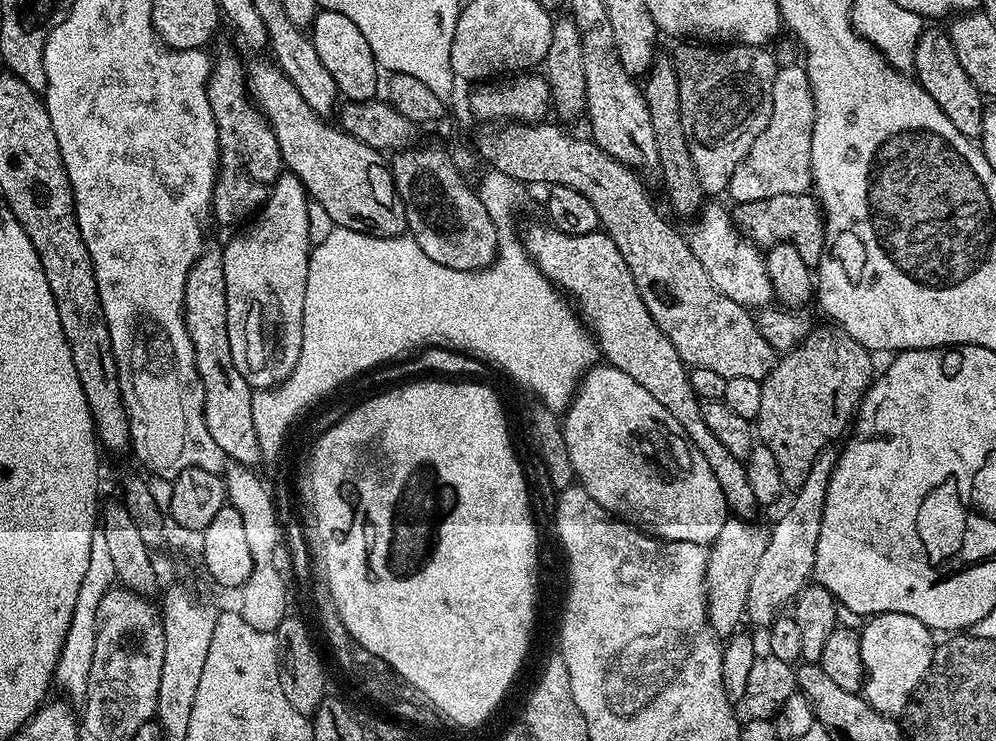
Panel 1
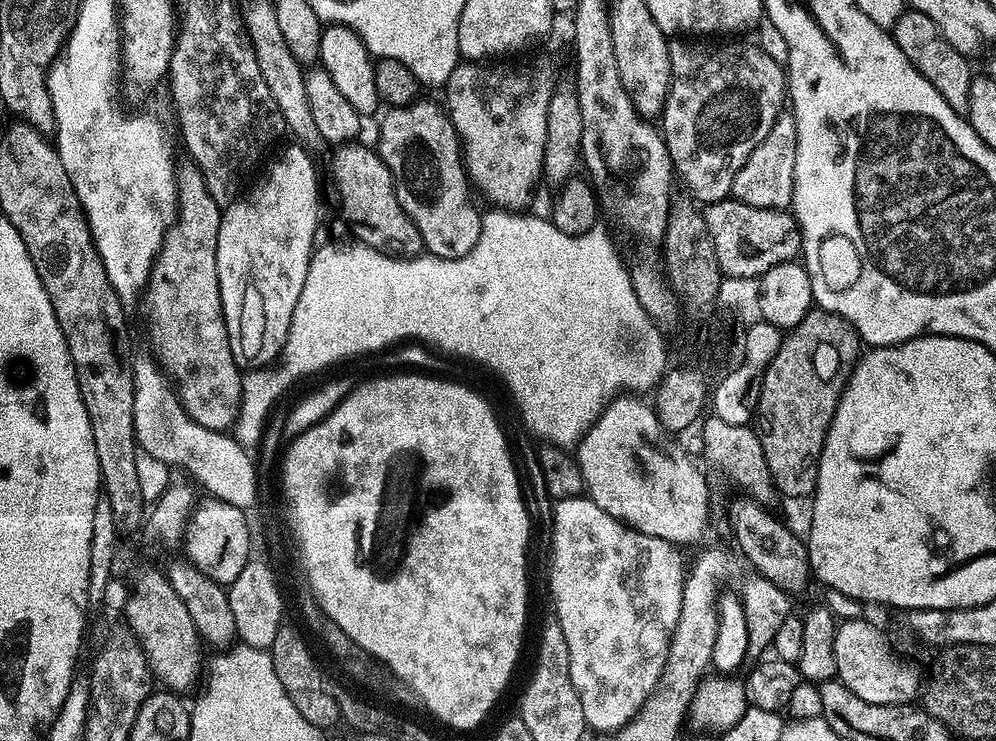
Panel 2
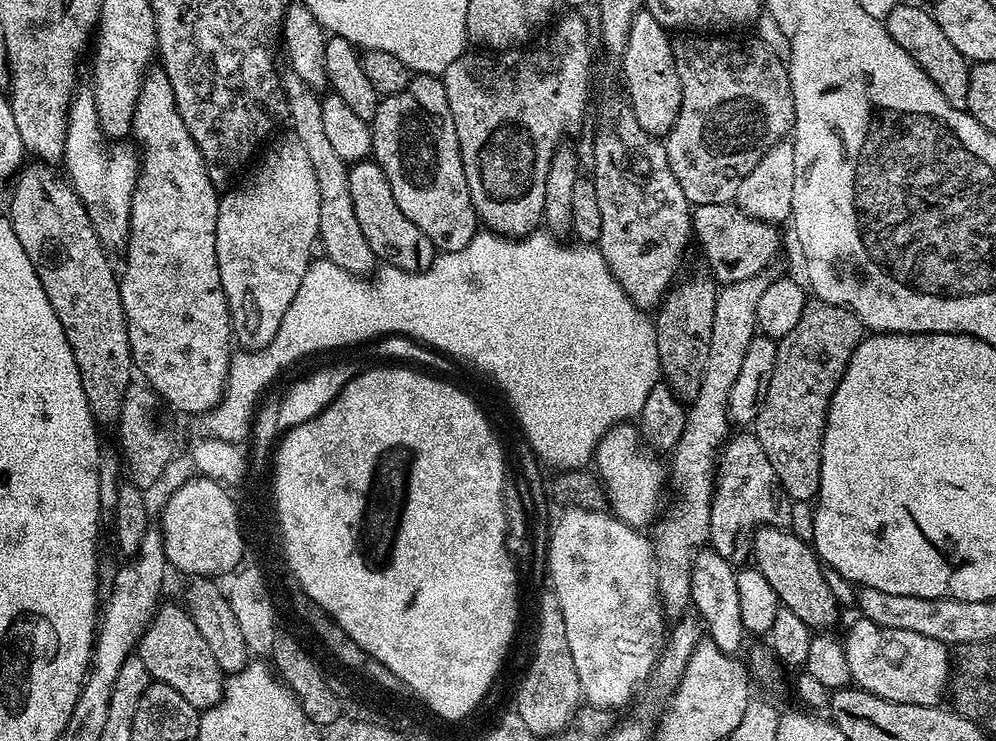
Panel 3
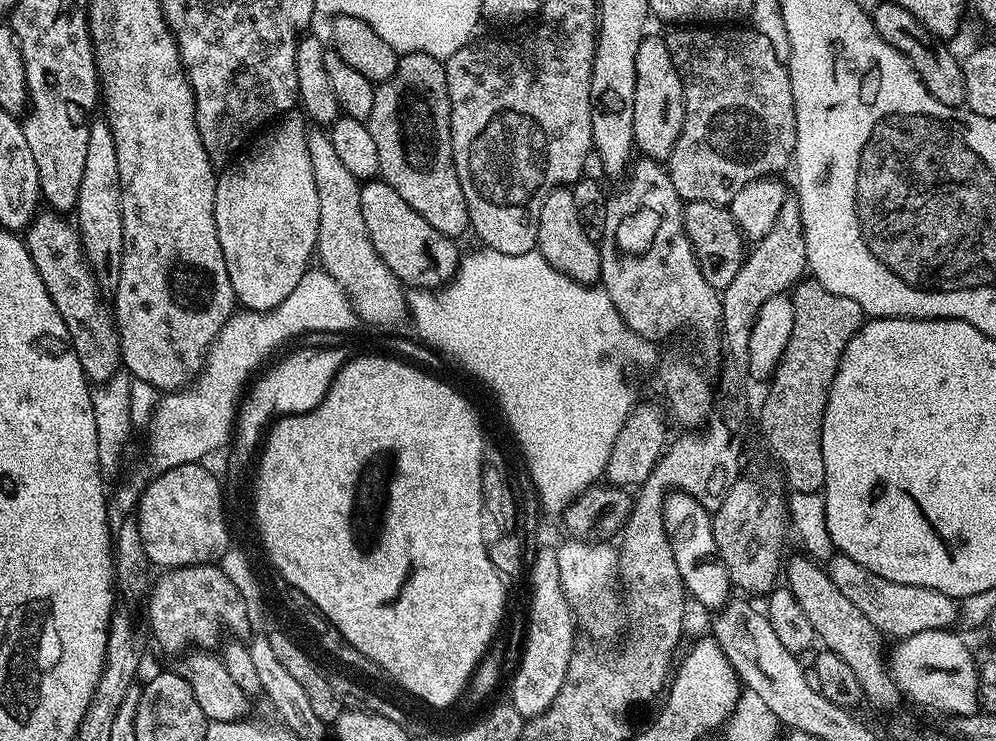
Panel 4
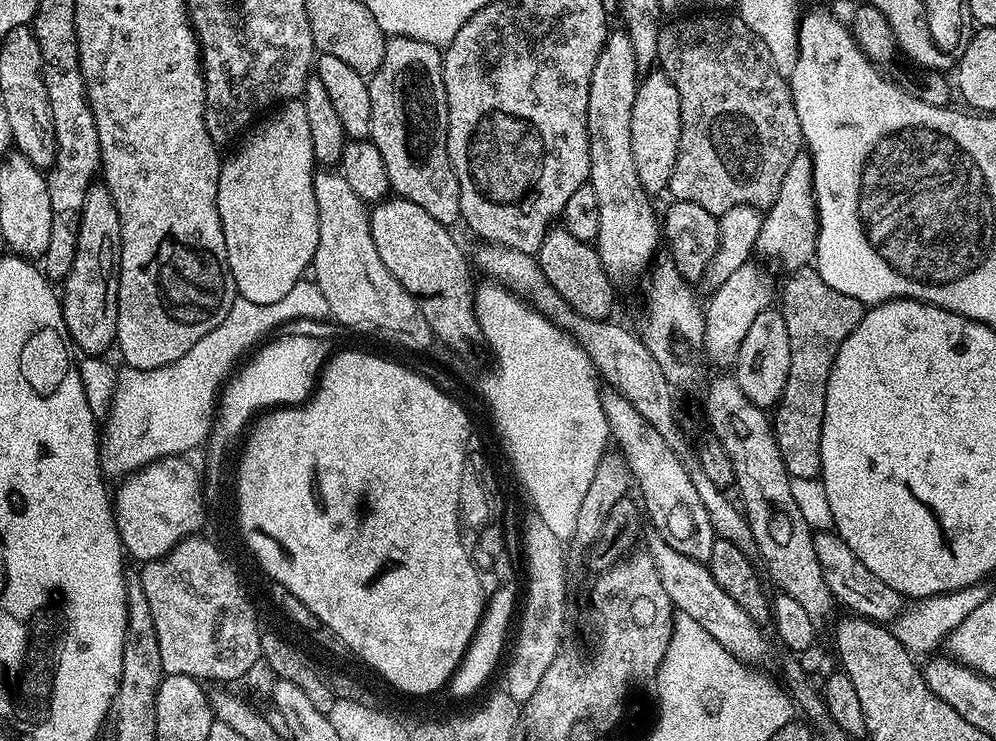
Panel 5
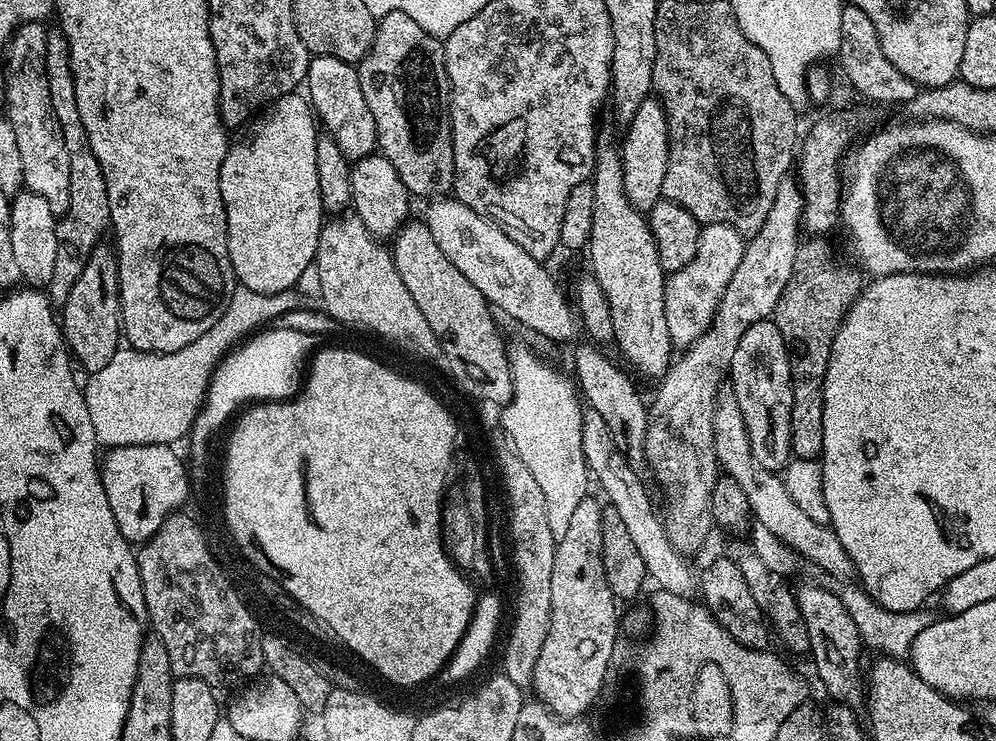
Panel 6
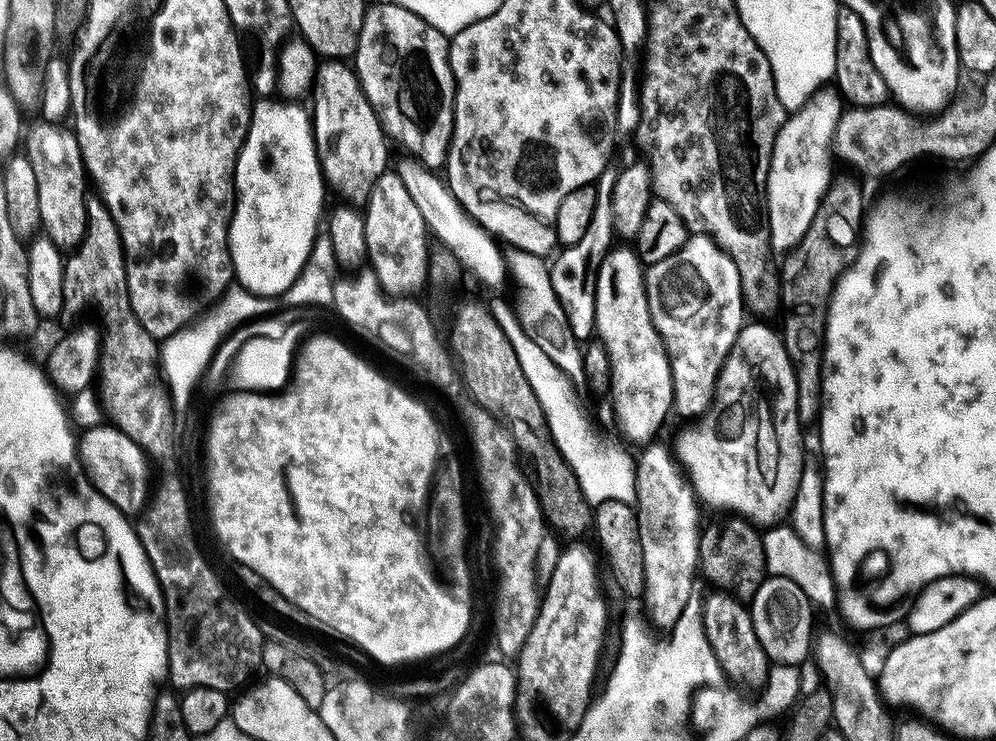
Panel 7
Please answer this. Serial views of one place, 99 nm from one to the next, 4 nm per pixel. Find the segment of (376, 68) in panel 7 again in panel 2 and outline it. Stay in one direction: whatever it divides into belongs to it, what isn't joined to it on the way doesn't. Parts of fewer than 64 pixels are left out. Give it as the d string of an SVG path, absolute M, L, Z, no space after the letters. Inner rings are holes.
M421 98L401 108L388 108L380 124L378 151L396 184L398 202L418 226L425 249L443 260L457 260L470 254L480 241L482 212L472 201L473 189L456 128L447 111L437 104Z

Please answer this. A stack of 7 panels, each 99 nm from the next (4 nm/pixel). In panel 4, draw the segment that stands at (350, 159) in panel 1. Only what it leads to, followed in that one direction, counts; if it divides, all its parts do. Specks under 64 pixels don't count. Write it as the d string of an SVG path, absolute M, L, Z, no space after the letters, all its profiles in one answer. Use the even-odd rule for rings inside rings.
M383 178L363 181L360 185L362 218L370 233L374 250L386 262L386 266L412 290L439 290L451 281L460 267L462 252L456 249L457 241L442 234L415 212Z

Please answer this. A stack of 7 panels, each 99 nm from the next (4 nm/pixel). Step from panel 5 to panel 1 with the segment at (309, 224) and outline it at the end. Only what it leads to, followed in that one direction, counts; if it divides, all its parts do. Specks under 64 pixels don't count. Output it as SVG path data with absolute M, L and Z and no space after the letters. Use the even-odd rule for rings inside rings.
M281 171L272 185L268 201L254 219L228 245L223 245L226 274L226 326L230 334L230 354L238 374L246 378L253 390L274 388L294 370L302 348L302 302L306 302L306 274L310 241L308 239L308 205L310 197L293 172Z

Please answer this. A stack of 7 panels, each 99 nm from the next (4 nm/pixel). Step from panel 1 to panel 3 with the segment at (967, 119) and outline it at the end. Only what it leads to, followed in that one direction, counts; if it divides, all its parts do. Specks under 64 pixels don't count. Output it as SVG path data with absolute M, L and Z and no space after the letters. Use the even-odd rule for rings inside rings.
M897 2L894 10L883 21L890 38L914 58L914 62L920 64L920 68L938 86L938 90L950 102L950 106L967 109L966 90L968 89L968 69L969 61L964 59L964 55L958 50L954 50L954 45L950 43L950 38L942 34L942 26L938 26L935 15L924 8L919 8L916 4L904 4Z

